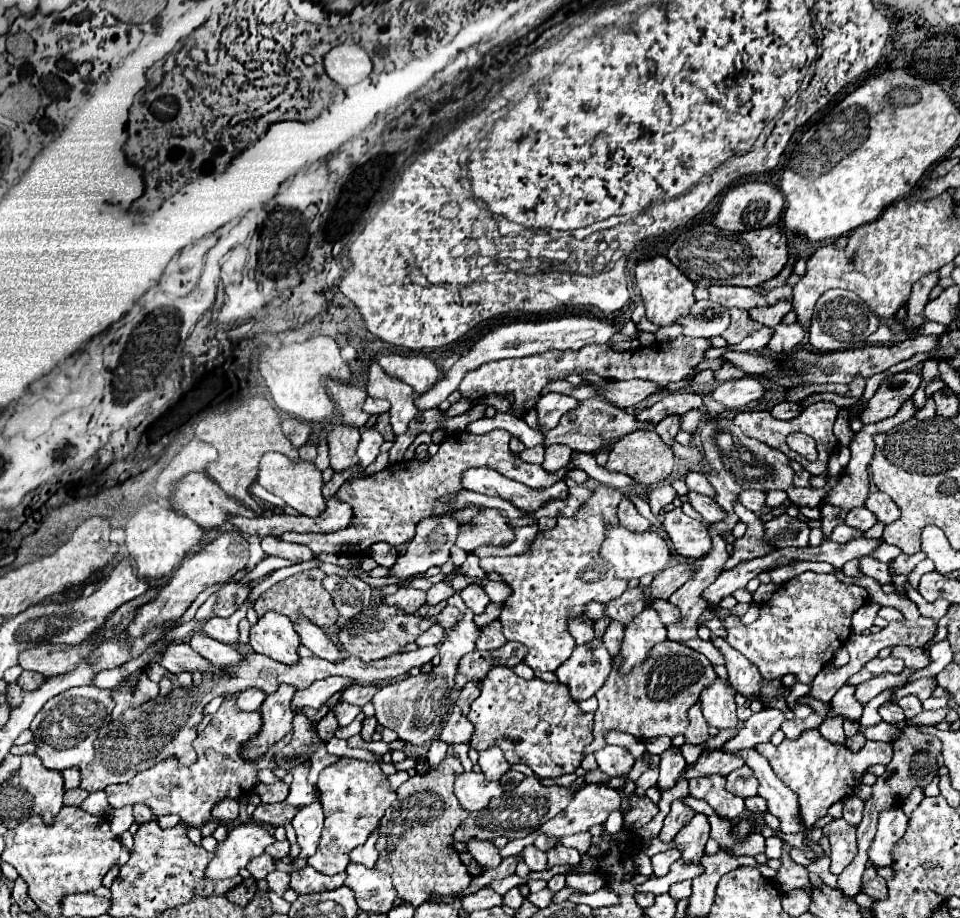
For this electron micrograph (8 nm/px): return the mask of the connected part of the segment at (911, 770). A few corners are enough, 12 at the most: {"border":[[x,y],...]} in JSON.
{"border":[[906,727],[856,827],[858,853],[838,875],[860,893],[880,811],[902,805],[942,767],[940,739]]}

